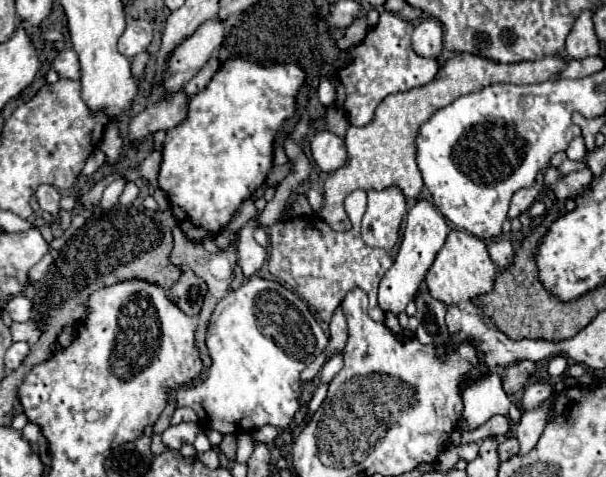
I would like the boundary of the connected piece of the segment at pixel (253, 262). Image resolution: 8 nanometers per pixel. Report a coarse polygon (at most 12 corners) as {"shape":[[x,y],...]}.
{"shape":[[255,221],[240,231],[238,263],[252,277],[266,261],[266,249],[252,233]]}

